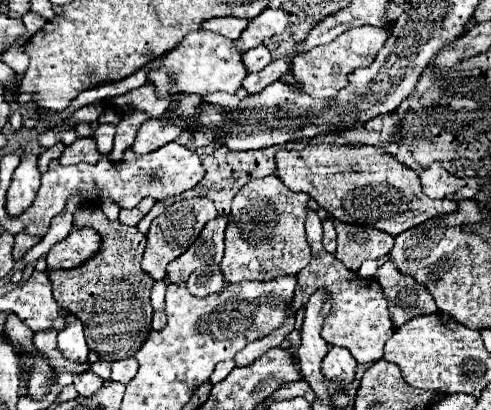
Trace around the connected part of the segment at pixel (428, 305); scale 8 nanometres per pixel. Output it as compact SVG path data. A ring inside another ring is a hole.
M393 261L383 263L377 269L375 279L381 283L389 301L391 321L395 327L401 327L413 317L437 313L437 305L433 303L433 295L429 295L427 287L417 283L411 275L399 273Z

